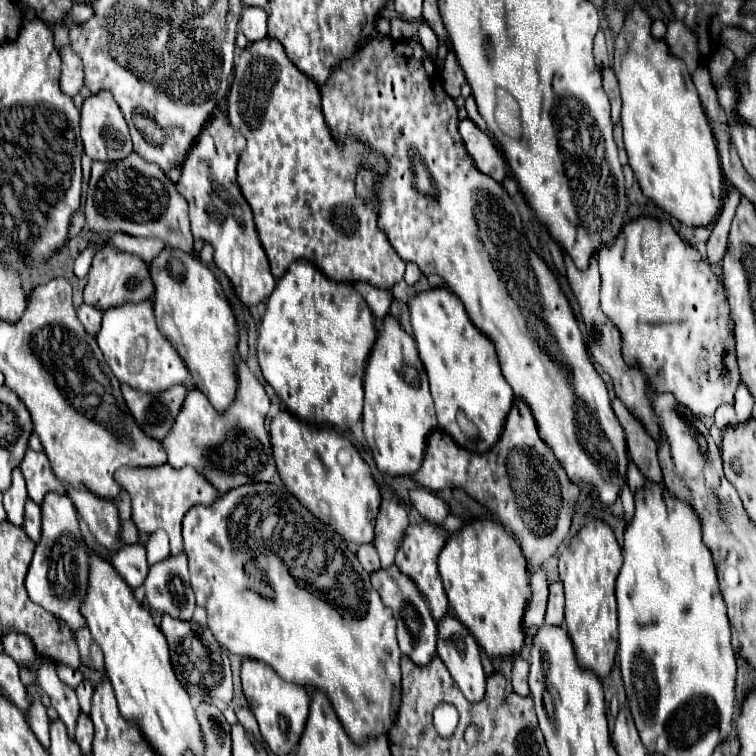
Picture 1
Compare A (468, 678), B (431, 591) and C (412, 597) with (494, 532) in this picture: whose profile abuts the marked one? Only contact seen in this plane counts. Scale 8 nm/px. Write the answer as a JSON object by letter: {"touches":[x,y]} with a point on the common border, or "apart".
{"A":{"touches":[466,628]},"B":{"touches":[441,577]},"C":"apart"}

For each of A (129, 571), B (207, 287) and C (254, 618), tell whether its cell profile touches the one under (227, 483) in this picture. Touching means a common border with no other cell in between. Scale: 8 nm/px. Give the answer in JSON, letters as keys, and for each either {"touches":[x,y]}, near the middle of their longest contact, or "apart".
{"A":"apart","B":{"touches":[210,402]},"C":{"touches":[248,484]}}

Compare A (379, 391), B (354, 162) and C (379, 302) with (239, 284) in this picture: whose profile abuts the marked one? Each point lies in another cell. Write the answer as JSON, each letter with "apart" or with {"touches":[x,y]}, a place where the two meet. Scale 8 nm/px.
{"A":"apart","B":{"touches":[251,209]},"C":"apart"}

